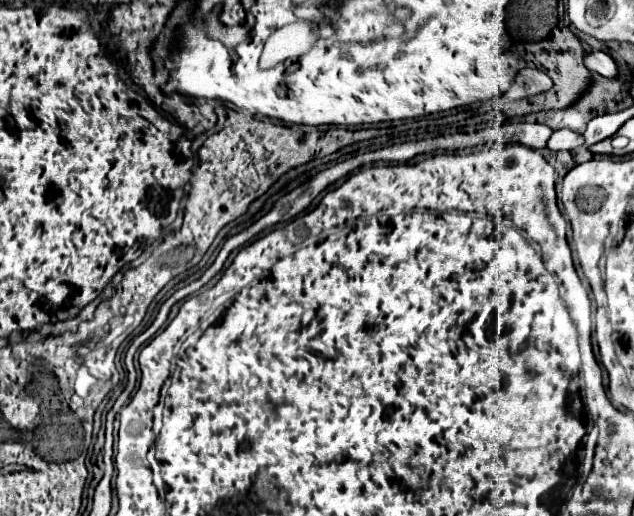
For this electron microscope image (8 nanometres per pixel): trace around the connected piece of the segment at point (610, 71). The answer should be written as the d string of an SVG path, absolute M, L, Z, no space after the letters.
M592 51L590 55L586 55L586 67L590 71L596 71L600 73L602 77L608 77L608 79L614 79L618 75L618 67L614 63L614 59L602 51Z

